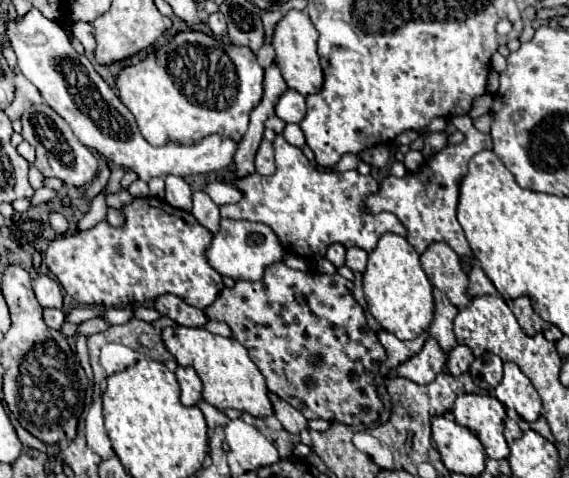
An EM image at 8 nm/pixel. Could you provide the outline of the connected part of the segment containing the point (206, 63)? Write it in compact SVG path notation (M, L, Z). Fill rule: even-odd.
M180 30L138 64L124 66L114 84L116 94L134 114L142 136L150 144L160 146L168 144L168 140L176 140L176 144L196 144L196 140L210 134L224 134L238 142L248 130L252 108L256 108L264 96L264 68L258 64L256 54L250 48L216 40L200 30Z

